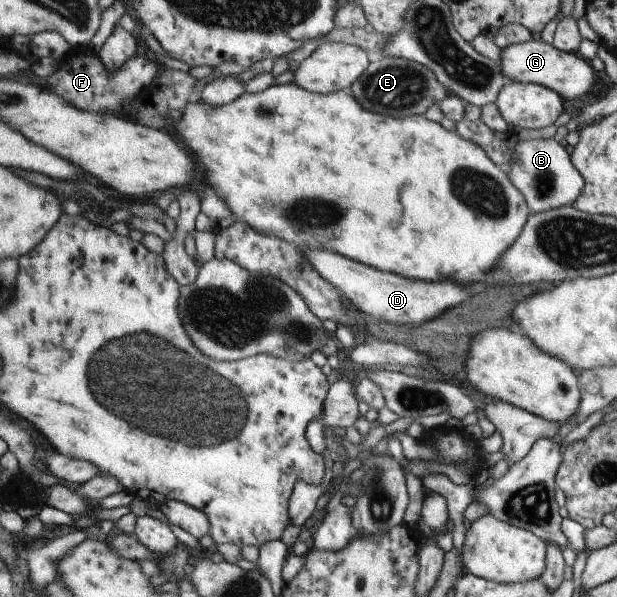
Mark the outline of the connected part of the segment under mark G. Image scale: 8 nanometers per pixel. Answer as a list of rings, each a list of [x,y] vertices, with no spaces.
[[[532,38],[525,43],[507,45],[501,49],[497,63],[507,79],[548,87],[557,91],[565,101],[575,101],[577,97],[583,99],[585,95],[591,95],[599,87],[600,77],[591,66],[591,61],[585,60],[578,53],[559,51],[553,44],[543,40],[536,41]]]

